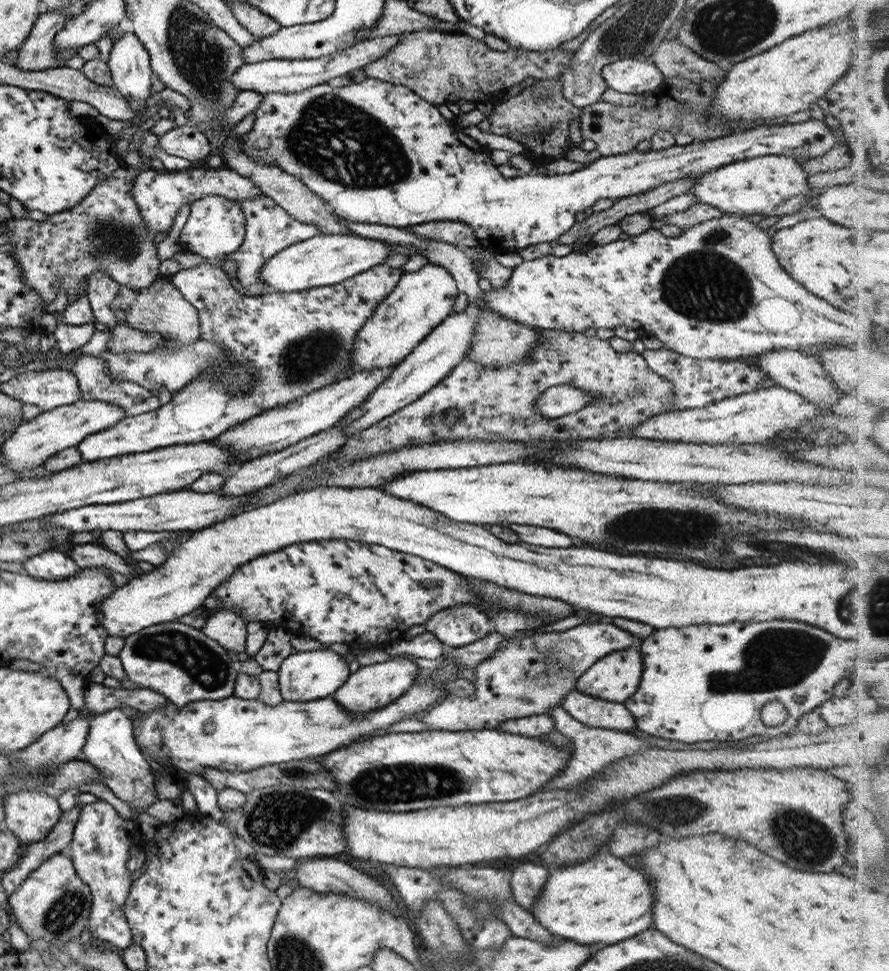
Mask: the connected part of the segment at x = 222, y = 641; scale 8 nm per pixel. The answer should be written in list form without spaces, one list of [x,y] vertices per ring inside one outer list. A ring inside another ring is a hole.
[[[227,610],[212,611],[209,618],[203,622],[200,631],[211,640],[214,640],[226,651],[243,652],[247,629],[246,624],[233,612]]]

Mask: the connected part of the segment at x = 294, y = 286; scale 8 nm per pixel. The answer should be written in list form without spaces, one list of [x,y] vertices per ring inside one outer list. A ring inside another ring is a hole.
[[[319,234],[276,252],[259,271],[267,292],[291,292],[311,287],[331,286],[343,282],[373,266],[383,264],[390,248],[379,239],[363,238],[349,234]]]

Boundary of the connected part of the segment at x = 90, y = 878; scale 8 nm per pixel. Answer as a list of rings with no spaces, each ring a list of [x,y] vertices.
[[[101,799],[83,805],[74,825],[67,853],[77,876],[90,890],[87,929],[95,940],[109,942],[115,948],[127,948],[132,943],[132,936],[123,905],[131,884],[131,872],[125,867],[125,862],[131,846],[144,839],[134,820],[123,819],[113,806]]]

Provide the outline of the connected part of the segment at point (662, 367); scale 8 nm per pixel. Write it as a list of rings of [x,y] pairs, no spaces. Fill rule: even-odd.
[[[664,347],[659,350],[644,350],[639,355],[644,358],[649,370],[672,384],[672,410],[701,408],[729,397],[775,385],[761,369],[752,368],[736,359],[697,360],[673,353]]]

